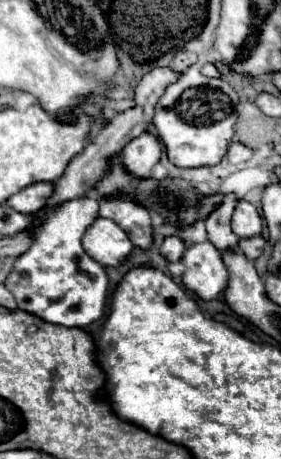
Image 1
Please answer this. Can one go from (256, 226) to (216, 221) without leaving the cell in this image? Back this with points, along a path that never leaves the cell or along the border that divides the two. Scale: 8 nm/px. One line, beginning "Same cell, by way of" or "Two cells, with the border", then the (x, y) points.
Two cells, with the border (239, 200), (237, 202), (236, 208), (234, 209), (231, 218), (231, 228), (232, 231), (238, 237), (241, 238)

